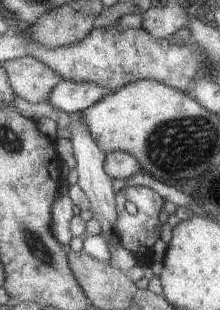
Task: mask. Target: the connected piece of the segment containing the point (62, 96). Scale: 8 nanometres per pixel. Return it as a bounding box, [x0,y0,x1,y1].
[48,80,111,114]

